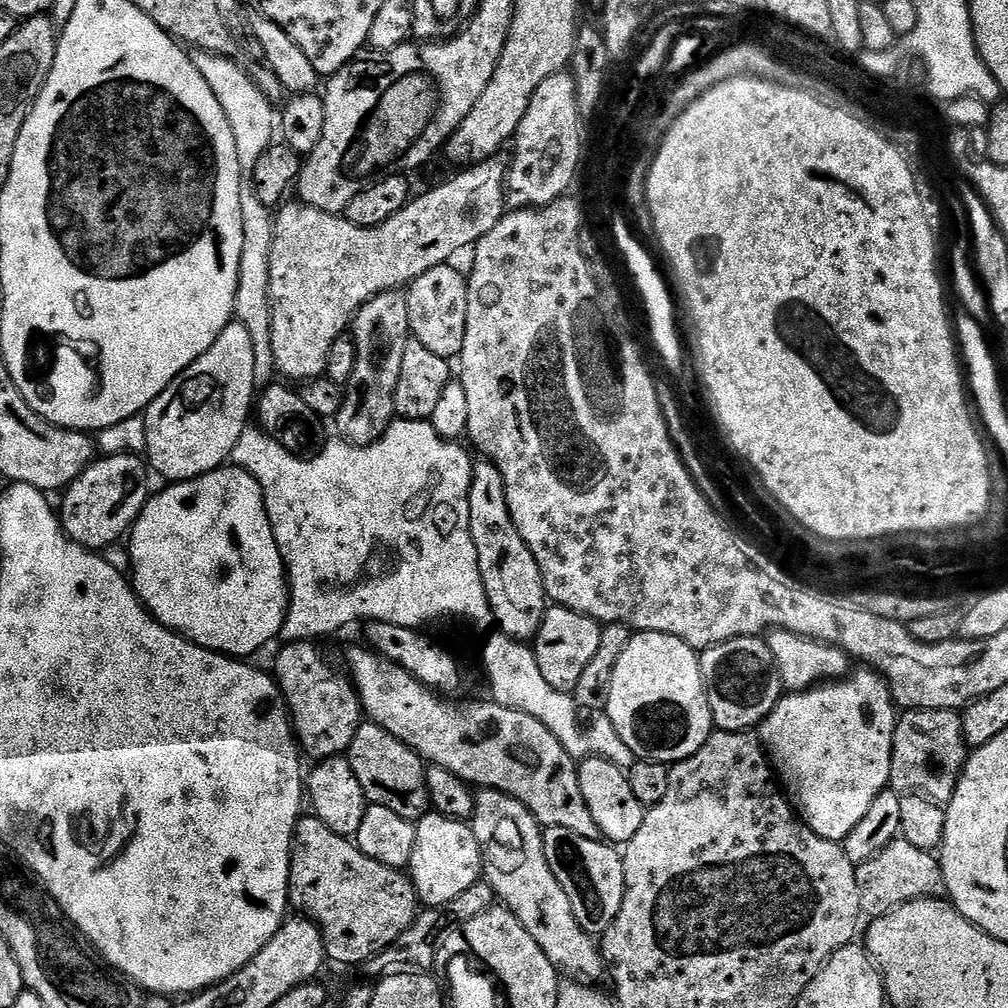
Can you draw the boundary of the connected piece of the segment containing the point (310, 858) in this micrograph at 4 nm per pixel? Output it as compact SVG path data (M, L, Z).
M301 815L292 835L288 903L320 928L324 955L336 964L367 965L416 920L416 887L401 869L366 858L347 836L334 834L317 816Z

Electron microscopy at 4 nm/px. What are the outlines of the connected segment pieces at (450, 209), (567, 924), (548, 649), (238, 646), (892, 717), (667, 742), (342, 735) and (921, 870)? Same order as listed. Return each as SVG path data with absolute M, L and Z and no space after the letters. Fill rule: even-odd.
M497 154L486 158L480 164L473 164L465 167L457 176L449 178L445 184L440 184L437 188L432 188L429 192L424 192L420 197L409 199L406 207L398 210L398 214L394 214L394 218L386 218L386 222L382 222L378 226L370 226L369 228L359 228L354 226L343 215L335 212L323 212L317 208L303 202L285 203L283 207L275 213L274 216L274 242L270 252L270 306L272 307L272 325L270 326L270 342L274 346L274 362L276 363L276 372L279 373L285 381L296 382L292 380L300 380L299 382L307 382L309 380L319 380L326 373L326 362L330 358L330 346L334 346L334 342L338 342L340 336L345 335L349 331L352 320L356 317L356 312L366 302L370 302L370 298L374 298L383 292L391 292L393 290L403 289L405 286L417 280L422 274L426 274L426 270L434 270L434 266L439 264L447 264L459 254L463 248L471 249L486 234L490 234L490 230L494 230L494 226L498 226L498 222L502 219L506 211L506 185L508 183L508 165L507 159L503 160L503 155Z
M480 790L475 798L470 827L480 847L483 879L496 891L497 901L522 922L526 934L538 942L557 973L568 975L567 979L577 984L599 985L606 976L604 953L597 941L578 926L578 918L570 910L570 898L566 898L566 890L558 886L558 878L546 862L541 824L522 802L501 792Z
M552 606L545 611L534 637L534 651L542 678L546 678L546 682L550 682L556 692L571 693L578 686L578 678L582 678L587 664L598 650L601 627L600 621L569 608Z
M225 466L207 472L193 480L182 480L169 483L160 493L153 495L140 512L140 517L130 529L128 556L132 559L130 583L144 607L160 624L165 624L170 631L183 636L200 648L208 648L211 652L222 652L233 658L248 658L251 652L264 648L273 639L279 637L284 619L288 613L288 574L284 571L282 554L278 550L278 542L274 542L274 530L270 526L270 518L266 514L266 502L262 498L262 486L244 468Z
M860 670L864 672L849 671L848 675L831 682L815 685L806 692L789 692L781 695L779 702L770 710L770 714L758 726L760 743L764 745L765 753L778 777L778 783L785 796L788 797L789 804L792 805L797 816L804 821L804 825L814 834L818 834L827 840L843 842L862 822L866 810L870 810L870 805L874 803L874 798L878 798L880 792L885 791L890 784L890 762L892 761L892 743L894 742L894 730L898 719L898 709L893 701L892 692L888 688L883 676L875 670Z
M635 633L616 660L614 674L608 683L606 714L610 722L614 722L614 730L618 730L622 742L634 750L637 760L653 760L671 766L690 758L690 754L698 754L706 738L712 736L714 725L697 649L670 634Z
M312 640L284 644L276 656L274 679L284 697L292 730L303 755L313 756L313 761L319 762L347 753L362 723L362 709L359 693L351 679L344 677L343 680L316 644L319 643Z
M903 838L892 840L890 846L874 854L874 858L870 858L864 864L857 864L856 877L860 911L868 918L890 914L890 910L906 902L940 898L946 892L939 859L926 850L918 850L918 846L913 846Z

